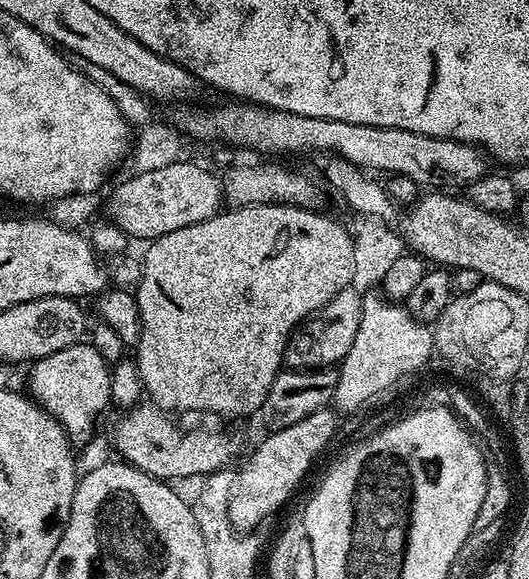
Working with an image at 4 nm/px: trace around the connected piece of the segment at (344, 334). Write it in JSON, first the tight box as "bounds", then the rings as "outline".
{"bounds":[284,285,362,370],"outline":[[[353,285],[344,287],[324,308],[320,308],[307,318],[286,340],[284,362],[291,370],[321,370],[337,367],[348,356],[348,348],[352,348],[352,340],[356,340],[356,332],[360,329],[362,315],[361,289],[354,290]]]}

